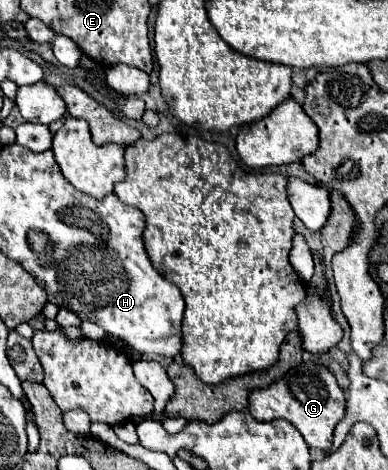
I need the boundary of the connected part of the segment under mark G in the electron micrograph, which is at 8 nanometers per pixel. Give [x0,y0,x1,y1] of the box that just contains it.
[248,360,344,450]

